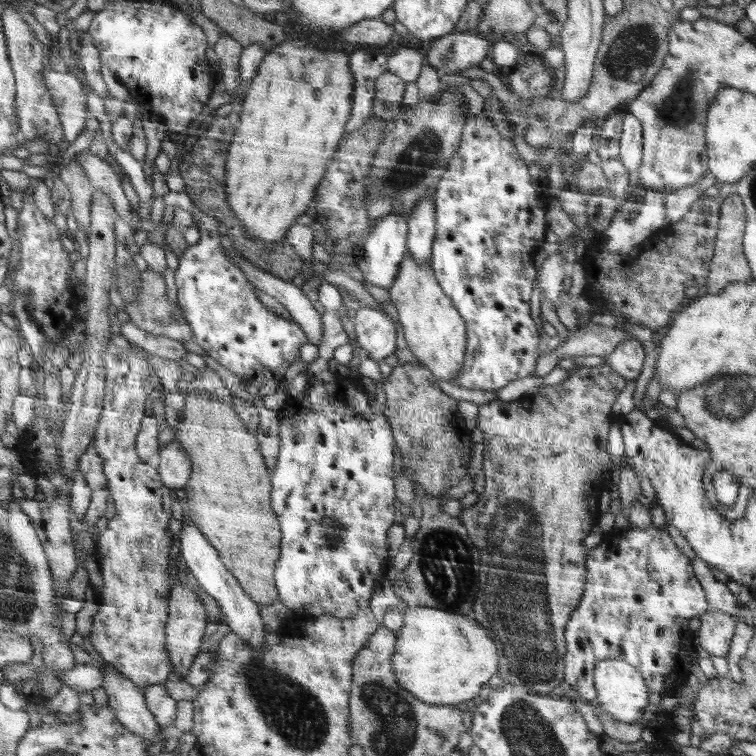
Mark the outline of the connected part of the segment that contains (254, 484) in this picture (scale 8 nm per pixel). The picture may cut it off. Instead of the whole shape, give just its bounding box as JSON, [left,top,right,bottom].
[178,389,280,605]

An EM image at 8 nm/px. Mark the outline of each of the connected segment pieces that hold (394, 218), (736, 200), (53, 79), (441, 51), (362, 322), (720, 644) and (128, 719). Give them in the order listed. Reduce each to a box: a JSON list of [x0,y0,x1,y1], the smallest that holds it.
[[358,215,407,290],[697,190,754,297],[43,70,91,143],[425,31,490,78],[353,306,396,362],[698,606,737,657],[102,663,162,744]]

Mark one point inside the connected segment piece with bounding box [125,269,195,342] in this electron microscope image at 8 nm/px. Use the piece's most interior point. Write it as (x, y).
(154, 313)

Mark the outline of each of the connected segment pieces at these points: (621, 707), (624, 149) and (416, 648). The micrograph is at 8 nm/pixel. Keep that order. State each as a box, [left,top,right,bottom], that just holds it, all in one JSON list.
[[595,657,648,723],[619,112,643,174],[394,606,499,706]]

